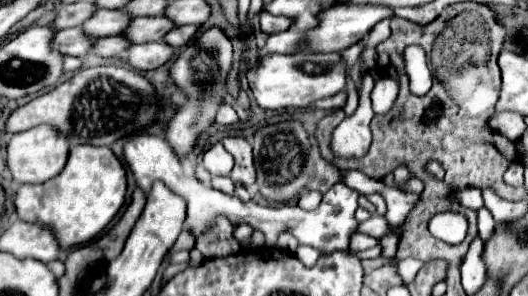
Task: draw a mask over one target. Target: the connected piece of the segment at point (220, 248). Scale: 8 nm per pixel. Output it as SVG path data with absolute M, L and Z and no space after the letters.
M217 219L213 231L201 235L195 247L203 253L203 257L223 257L229 253L239 253L241 247L233 237L233 225L227 219Z

